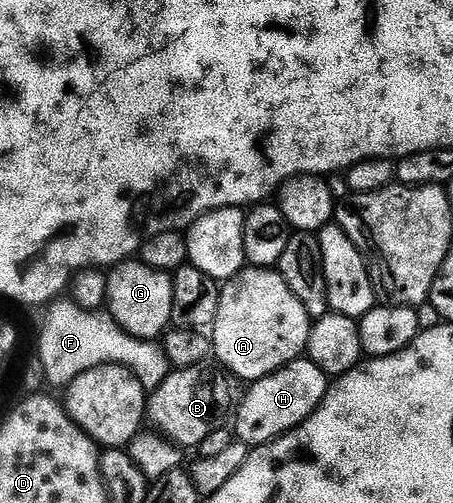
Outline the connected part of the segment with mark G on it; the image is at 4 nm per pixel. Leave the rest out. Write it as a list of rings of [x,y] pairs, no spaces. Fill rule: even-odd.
[[[126,261],[117,264],[107,275],[108,314],[129,335],[136,339],[157,341],[169,330],[172,319],[173,280],[166,272],[151,269],[140,261]]]

